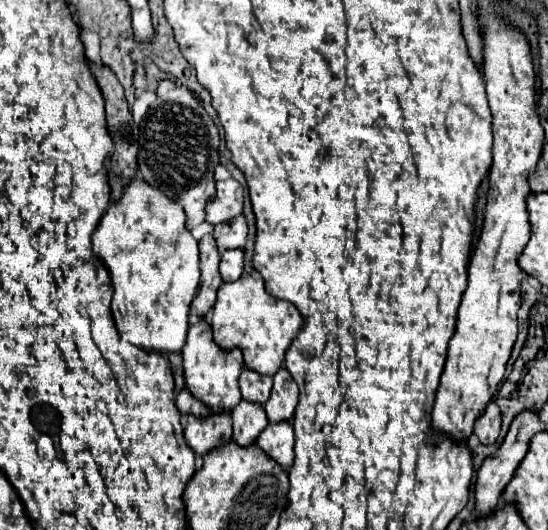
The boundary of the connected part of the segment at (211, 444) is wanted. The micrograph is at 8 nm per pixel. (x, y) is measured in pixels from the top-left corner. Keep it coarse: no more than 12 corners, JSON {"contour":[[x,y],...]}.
{"contour":[[229,412],[189,416],[183,434],[205,456],[231,440]]}

